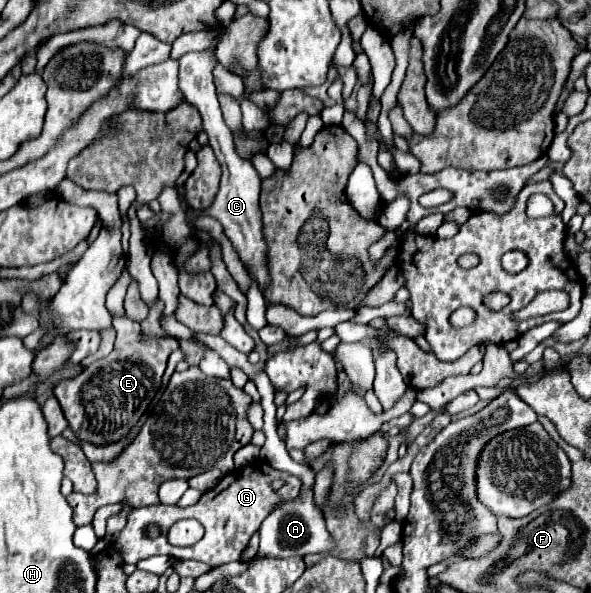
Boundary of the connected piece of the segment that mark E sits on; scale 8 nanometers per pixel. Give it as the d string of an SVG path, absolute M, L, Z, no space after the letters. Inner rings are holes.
M126 314L112 316L112 328L116 330L116 342L110 356L92 362L76 378L54 386L54 396L64 410L68 426L80 440L94 444L116 442L130 432L130 426L140 420L154 398L154 390L160 388L168 356L180 346L172 336L156 338L144 334L140 324Z

